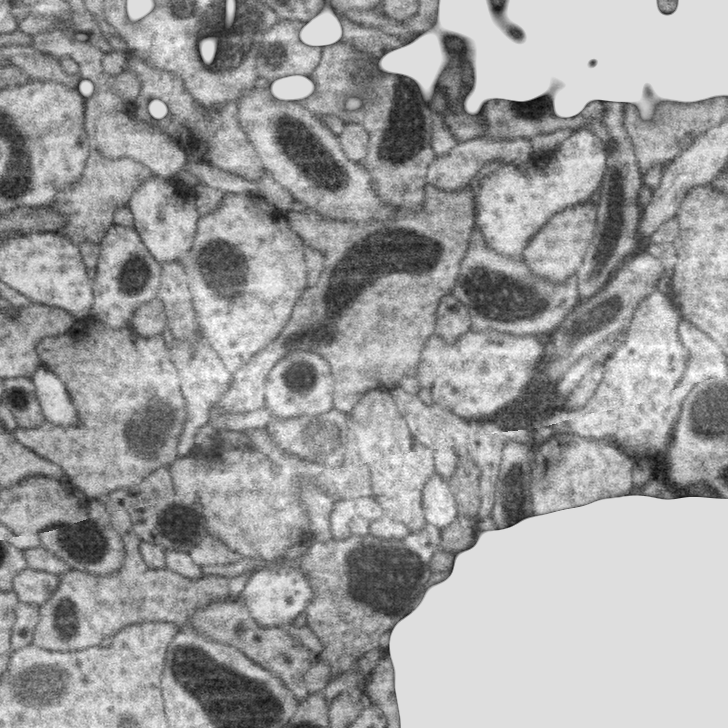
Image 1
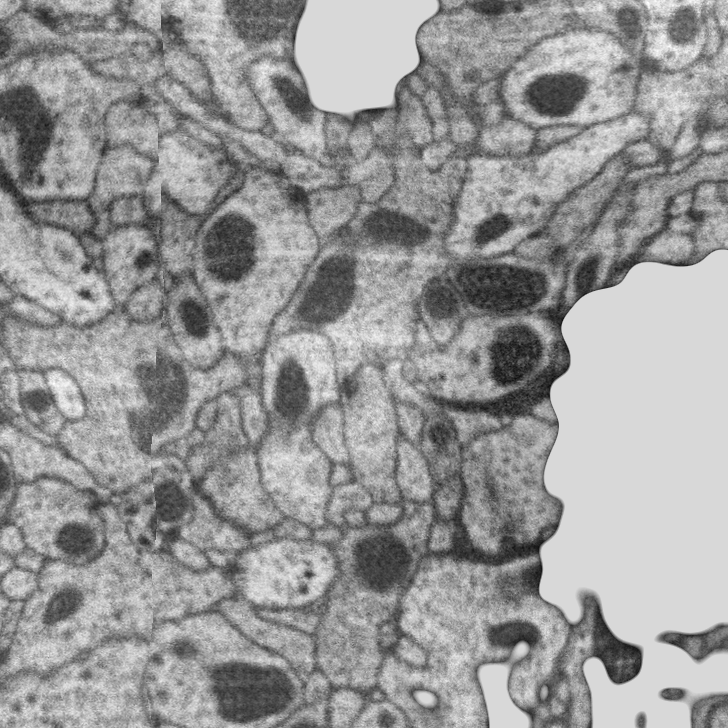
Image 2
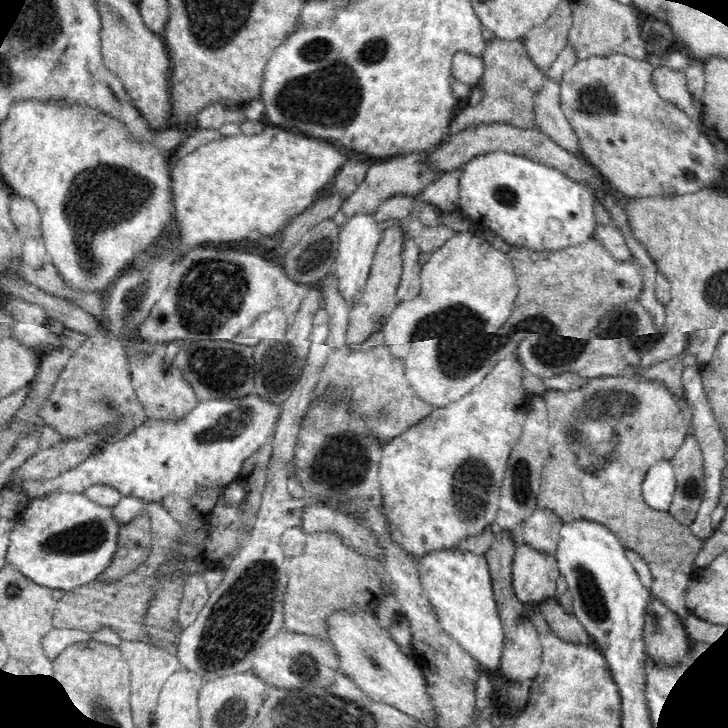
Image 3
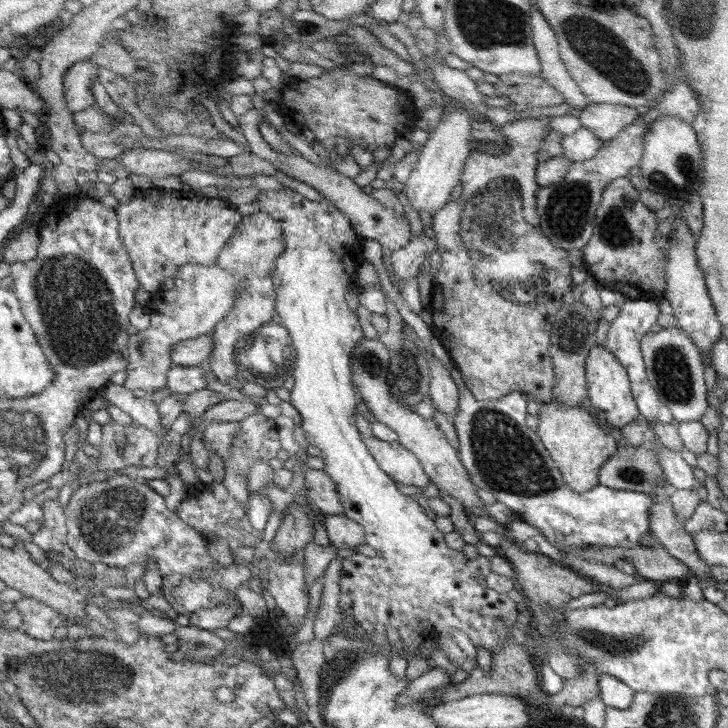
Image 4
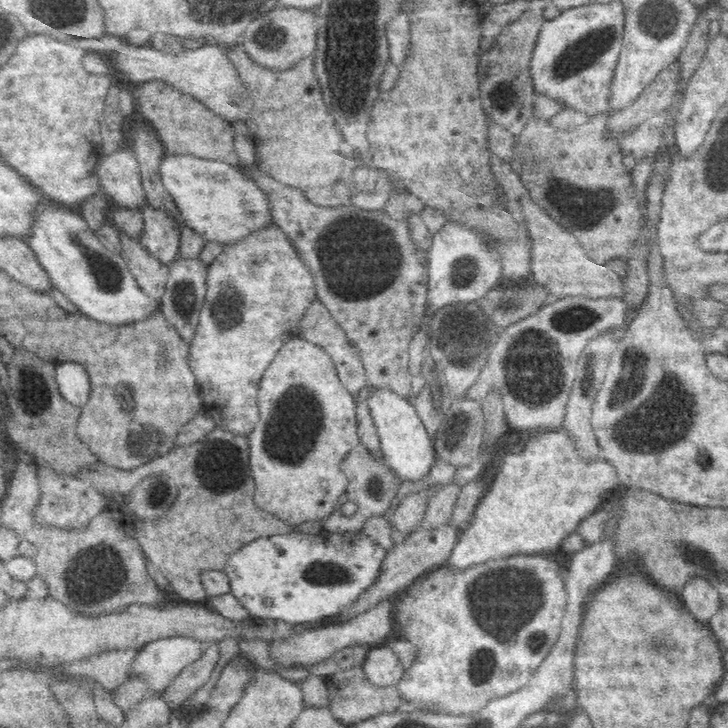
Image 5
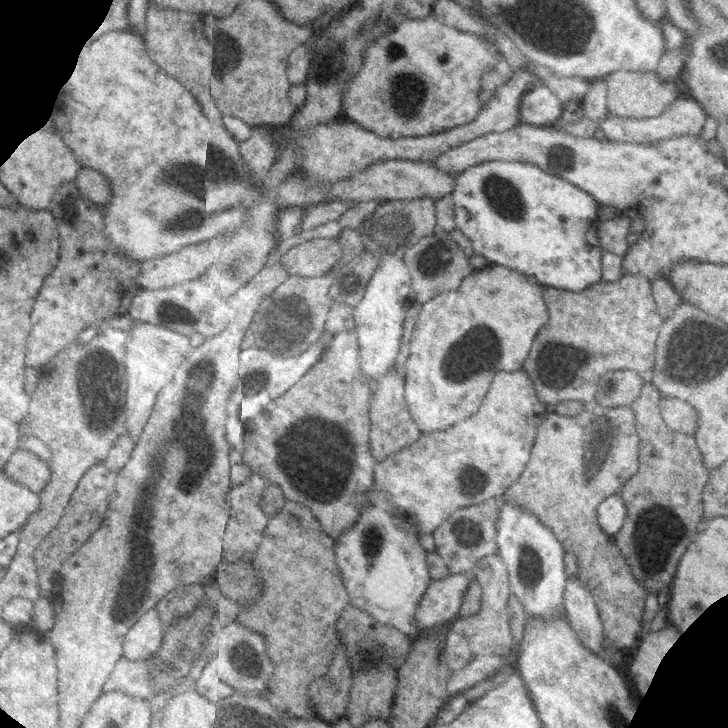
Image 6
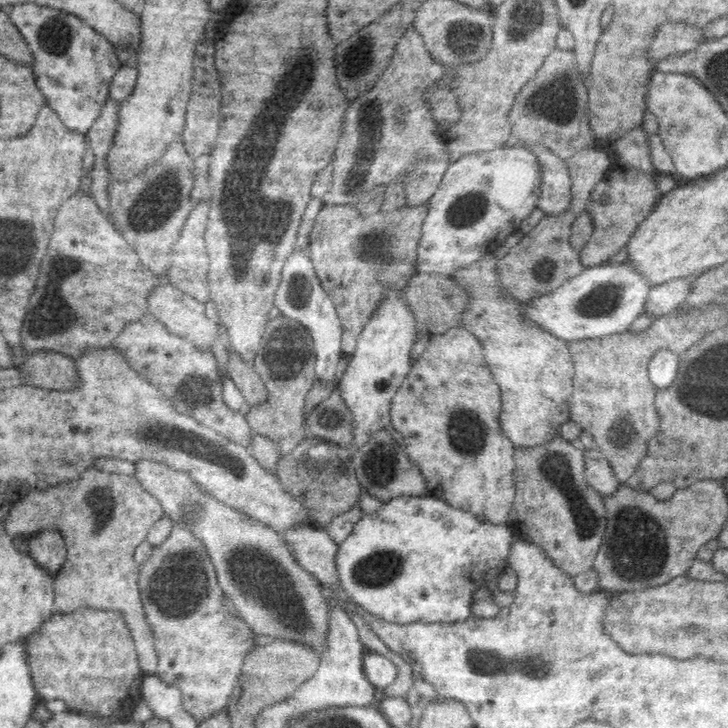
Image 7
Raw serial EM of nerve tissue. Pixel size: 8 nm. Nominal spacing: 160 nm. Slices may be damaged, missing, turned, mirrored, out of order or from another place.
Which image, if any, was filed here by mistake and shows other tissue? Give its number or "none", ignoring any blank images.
4

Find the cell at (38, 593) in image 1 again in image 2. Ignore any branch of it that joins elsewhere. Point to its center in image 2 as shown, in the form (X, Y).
(19, 584)

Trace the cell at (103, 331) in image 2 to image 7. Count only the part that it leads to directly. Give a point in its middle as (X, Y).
(612, 401)

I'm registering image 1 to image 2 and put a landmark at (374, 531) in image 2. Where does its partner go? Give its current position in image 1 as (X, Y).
(380, 538)

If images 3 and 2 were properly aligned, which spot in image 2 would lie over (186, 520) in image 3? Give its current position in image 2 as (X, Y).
(459, 138)

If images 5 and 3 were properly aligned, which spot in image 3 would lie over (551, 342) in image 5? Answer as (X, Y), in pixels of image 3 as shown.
(185, 313)

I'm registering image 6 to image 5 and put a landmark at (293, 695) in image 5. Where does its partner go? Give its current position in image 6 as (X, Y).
(619, 132)

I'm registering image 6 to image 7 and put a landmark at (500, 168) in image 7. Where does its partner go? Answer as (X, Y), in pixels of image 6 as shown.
(365, 586)

